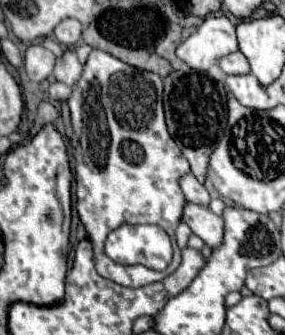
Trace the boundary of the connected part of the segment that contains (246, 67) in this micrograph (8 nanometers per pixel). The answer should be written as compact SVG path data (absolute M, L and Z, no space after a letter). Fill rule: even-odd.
M240 50L224 56L224 58L218 62L218 66L222 68L224 74L248 74L248 72L250 72L250 64L248 64L246 56L244 56Z

